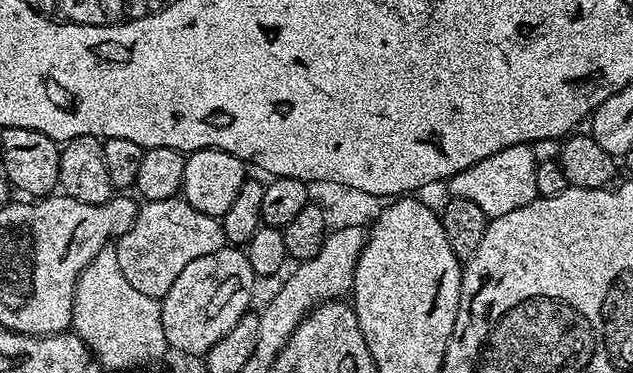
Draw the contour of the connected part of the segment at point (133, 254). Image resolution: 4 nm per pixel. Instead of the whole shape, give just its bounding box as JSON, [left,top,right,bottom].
[114,196,224,300]

